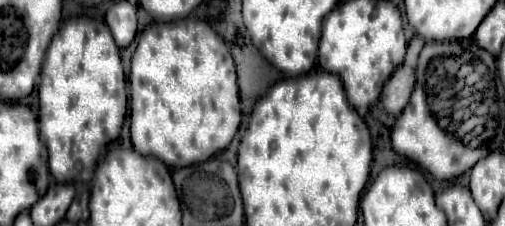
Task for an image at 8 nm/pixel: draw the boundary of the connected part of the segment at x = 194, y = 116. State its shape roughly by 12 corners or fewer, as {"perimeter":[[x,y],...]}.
{"perimeter":[[203,21],[149,25],[130,138],[167,167],[225,151],[235,63]]}

